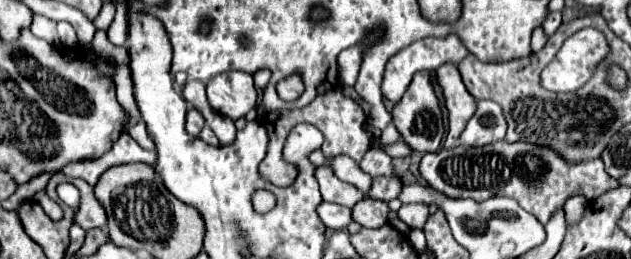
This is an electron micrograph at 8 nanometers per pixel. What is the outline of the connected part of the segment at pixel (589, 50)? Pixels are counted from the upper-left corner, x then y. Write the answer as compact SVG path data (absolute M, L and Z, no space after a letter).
M582 29L569 37L562 49L558 51L558 57L542 71L540 75L540 85L549 91L570 92L576 91L590 79L596 63L608 53L608 43L604 35L596 29Z

